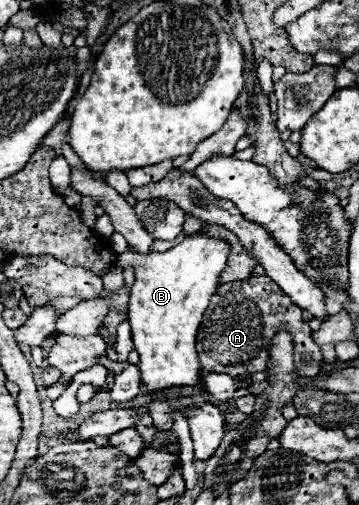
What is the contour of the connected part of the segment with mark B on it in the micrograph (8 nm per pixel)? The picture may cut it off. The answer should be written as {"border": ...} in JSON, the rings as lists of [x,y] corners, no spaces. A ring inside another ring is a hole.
{"border":[[[201,232],[193,234],[193,236],[187,236],[181,244],[173,246],[171,250],[167,252],[151,252],[151,254],[137,254],[137,252],[123,252],[117,256],[117,266],[121,268],[135,268],[135,284],[131,288],[131,298],[129,298],[129,324],[131,324],[131,336],[133,336],[133,344],[135,344],[135,350],[139,352],[139,372],[141,372],[141,382],[145,384],[147,392],[161,392],[161,390],[167,390],[167,388],[181,388],[181,386],[197,386],[201,390],[205,390],[205,386],[201,386],[201,364],[199,364],[199,358],[197,358],[197,350],[195,350],[195,340],[197,340],[197,330],[199,330],[199,324],[203,320],[203,312],[207,310],[209,306],[209,300],[213,296],[213,292],[217,290],[219,286],[219,274],[223,272],[225,264],[227,264],[227,258],[229,258],[229,244],[225,240],[213,240]]]}

